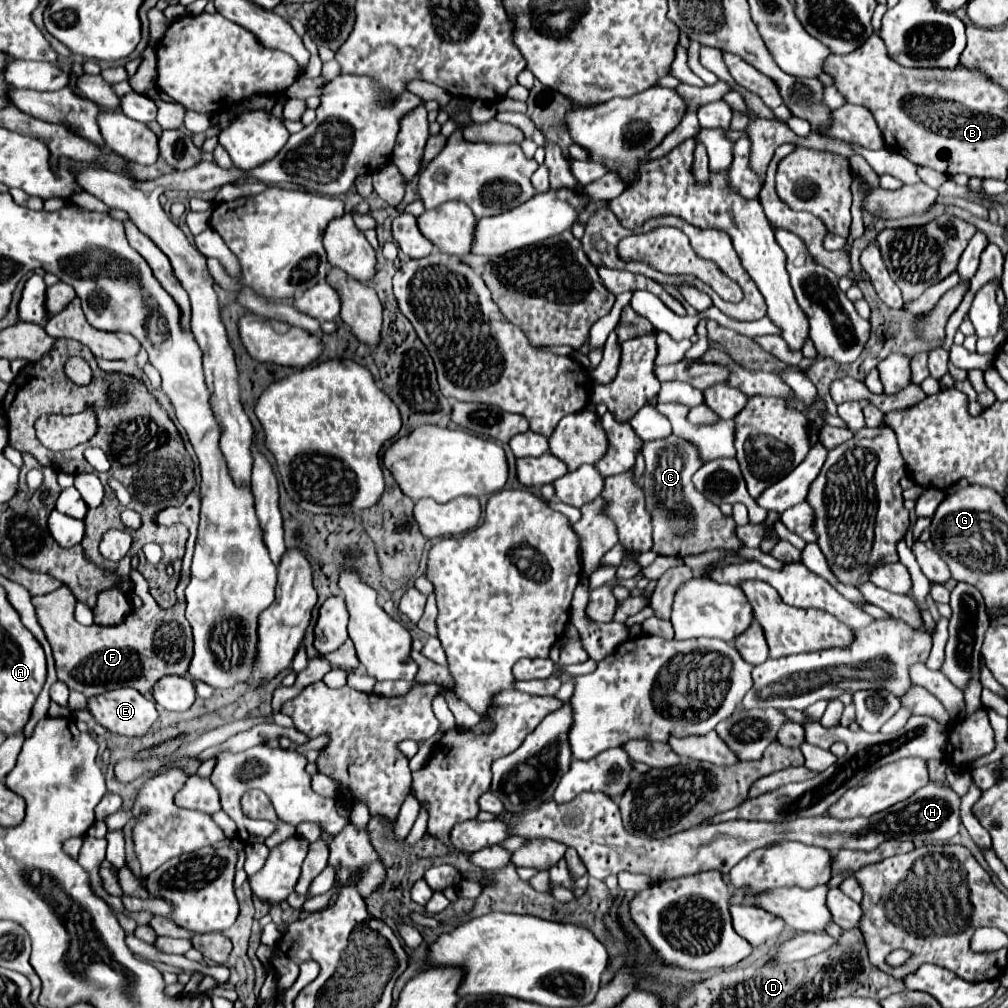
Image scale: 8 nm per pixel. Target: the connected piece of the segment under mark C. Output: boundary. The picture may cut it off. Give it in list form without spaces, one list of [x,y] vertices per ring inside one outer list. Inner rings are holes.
[[[669,435],[661,441],[647,441],[643,447],[645,473],[643,473],[643,493],[645,505],[653,519],[653,547],[655,553],[671,553],[671,557],[687,557],[695,553],[705,553],[717,547],[737,549],[741,541],[735,537],[735,521],[721,513],[717,505],[703,499],[691,483],[691,475],[701,467],[697,449]]]

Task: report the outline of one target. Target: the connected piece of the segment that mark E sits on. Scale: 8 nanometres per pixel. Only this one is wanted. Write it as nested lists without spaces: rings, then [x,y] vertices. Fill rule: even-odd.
[[[129,687],[91,697],[87,709],[107,731],[127,737],[145,735],[157,721],[155,703]]]

